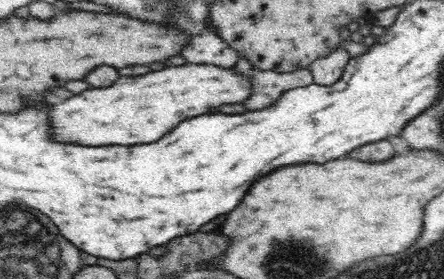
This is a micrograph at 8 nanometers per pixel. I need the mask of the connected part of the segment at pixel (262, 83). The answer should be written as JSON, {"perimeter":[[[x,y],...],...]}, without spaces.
{"perimeter":[[[239,59],[234,68],[247,75],[254,85],[254,93],[244,105],[250,111],[266,109],[284,92],[313,84],[311,70],[299,69],[292,73],[262,71],[252,68],[244,59]]]}

